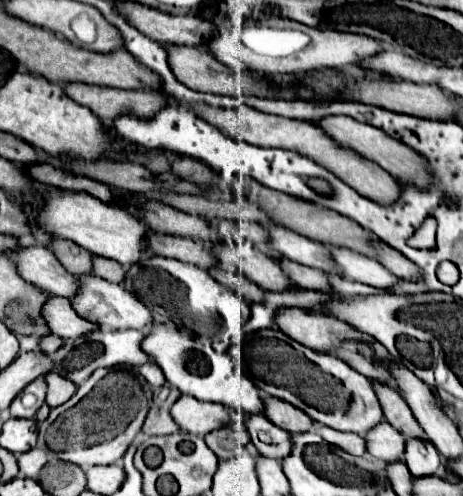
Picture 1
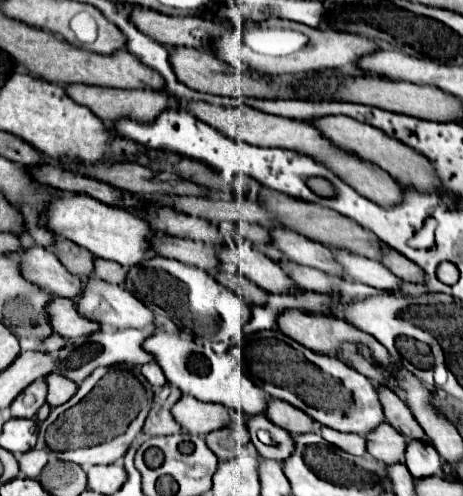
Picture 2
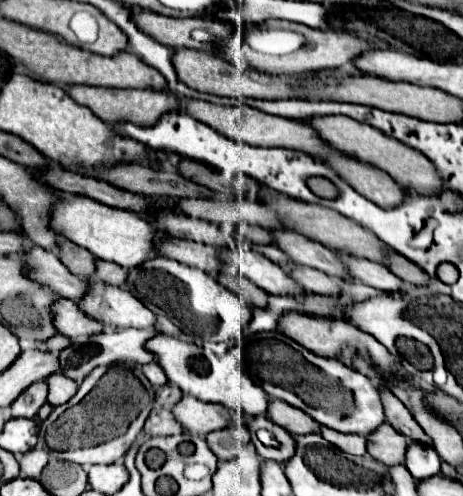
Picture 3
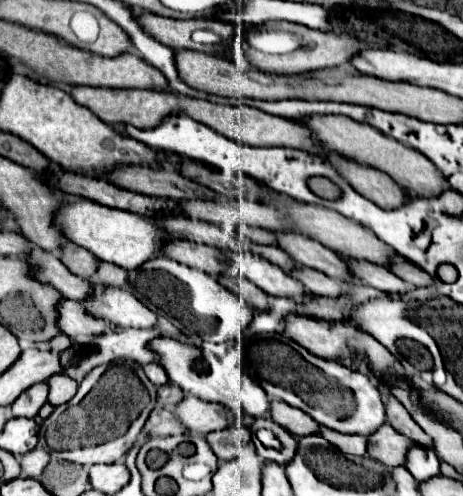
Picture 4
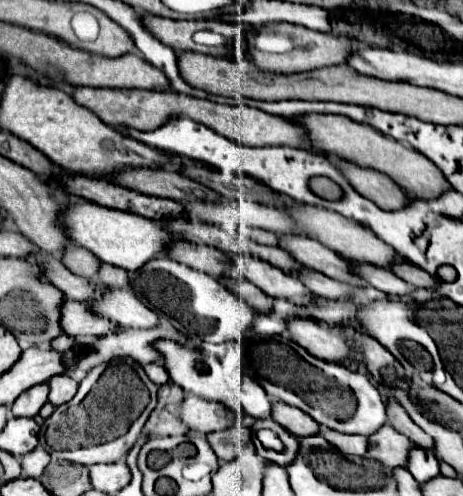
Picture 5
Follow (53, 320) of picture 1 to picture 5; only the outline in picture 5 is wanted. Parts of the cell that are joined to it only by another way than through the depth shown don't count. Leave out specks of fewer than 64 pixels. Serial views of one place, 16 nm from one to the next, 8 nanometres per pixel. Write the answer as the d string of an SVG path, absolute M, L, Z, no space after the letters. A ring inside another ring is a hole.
M68 300L62 306L62 328L72 338L80 338L80 336L98 338L116 332L118 326L112 320L92 312L84 302Z

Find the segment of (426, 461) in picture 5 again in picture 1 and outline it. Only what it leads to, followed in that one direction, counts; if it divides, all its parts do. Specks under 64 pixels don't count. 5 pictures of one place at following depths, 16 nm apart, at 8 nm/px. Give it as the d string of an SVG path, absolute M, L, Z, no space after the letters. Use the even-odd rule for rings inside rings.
M408 440L406 444L406 466L414 478L434 476L440 468L440 454L432 448L432 442L426 440Z

